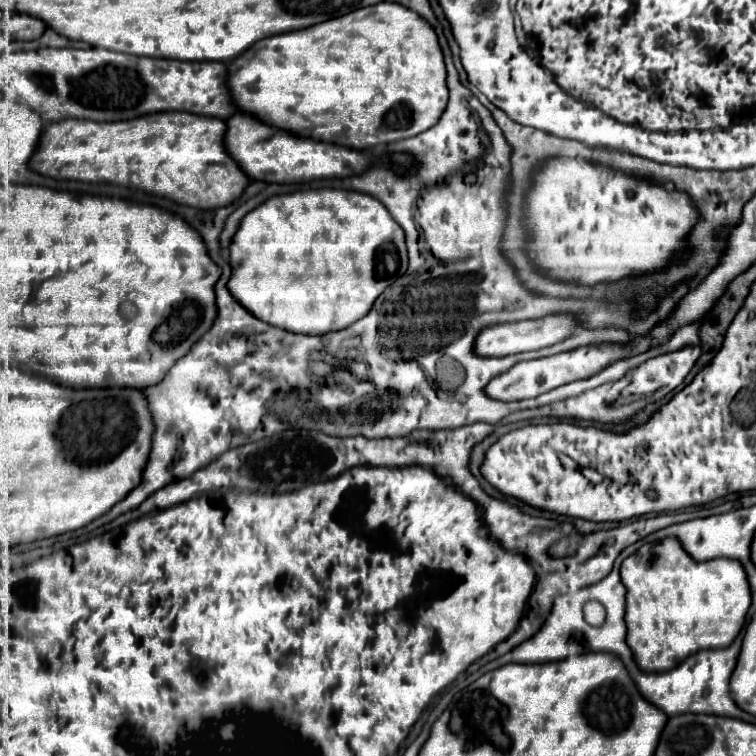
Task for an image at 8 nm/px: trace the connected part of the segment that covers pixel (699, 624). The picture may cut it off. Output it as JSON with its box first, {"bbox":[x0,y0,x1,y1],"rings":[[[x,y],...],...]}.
{"bbox":[622,538,750,672],"rings":[[[664,538],[654,544],[644,544],[622,562],[622,584],[626,586],[626,644],[630,646],[636,666],[642,672],[666,672],[676,668],[684,658],[698,650],[724,648],[744,626],[750,608],[750,586],[744,568],[730,558],[716,558],[708,562],[694,562],[678,544],[676,538]]]}

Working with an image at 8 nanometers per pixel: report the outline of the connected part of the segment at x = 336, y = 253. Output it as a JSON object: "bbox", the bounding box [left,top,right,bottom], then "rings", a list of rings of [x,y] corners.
{"bbox":[228,188,408,334],"rings":[[[318,188],[318,190],[298,190],[292,194],[278,194],[268,198],[264,204],[256,206],[252,212],[248,212],[242,222],[238,232],[232,238],[230,244],[230,266],[232,266],[232,276],[228,280],[228,290],[238,302],[244,304],[244,308],[254,314],[258,320],[264,320],[270,326],[296,332],[296,334],[328,334],[334,330],[348,328],[356,320],[364,318],[374,300],[394,282],[398,280],[406,270],[408,270],[408,254],[406,254],[406,244],[404,244],[404,230],[394,222],[390,212],[384,208],[384,204],[368,194],[362,192],[352,192],[352,190],[338,190],[338,188]]]}

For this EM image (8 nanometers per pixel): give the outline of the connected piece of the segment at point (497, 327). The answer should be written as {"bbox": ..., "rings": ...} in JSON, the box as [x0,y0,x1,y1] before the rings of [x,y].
{"bbox":[474,316,576,358],"rings":[[[546,316],[540,320],[522,320],[522,322],[502,322],[502,324],[492,324],[480,330],[474,342],[474,352],[482,358],[502,358],[502,356],[512,356],[520,352],[530,352],[530,350],[540,350],[552,344],[558,344],[560,340],[568,338],[576,330],[576,320],[570,316]]]}

